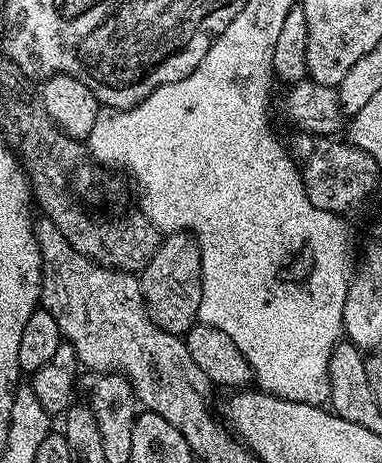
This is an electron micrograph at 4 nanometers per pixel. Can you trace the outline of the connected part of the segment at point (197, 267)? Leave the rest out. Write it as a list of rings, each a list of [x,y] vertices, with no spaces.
[[[188,232],[164,235],[161,246],[151,256],[145,269],[140,271],[139,281],[145,307],[153,323],[169,334],[188,334],[198,321],[199,300],[203,292],[201,249],[196,238]]]

